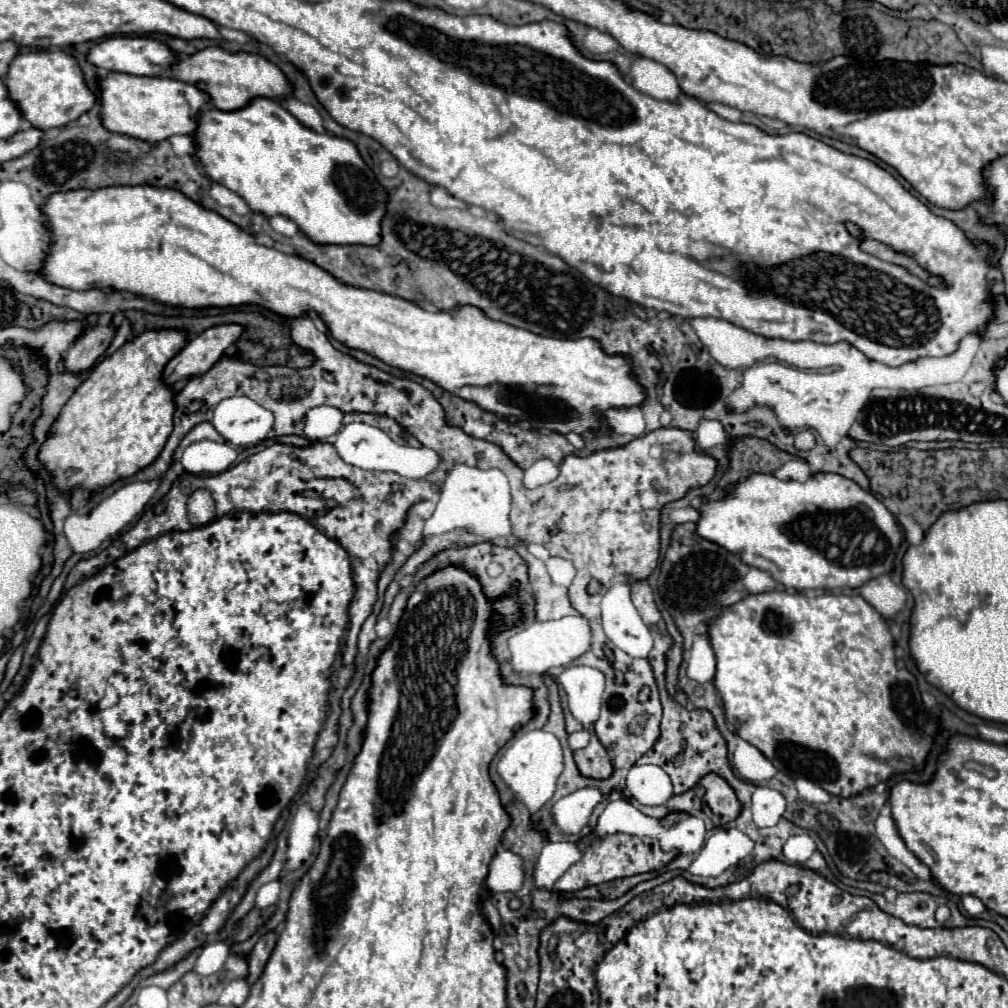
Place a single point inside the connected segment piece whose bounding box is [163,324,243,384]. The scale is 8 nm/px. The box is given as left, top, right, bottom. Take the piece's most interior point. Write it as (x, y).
(200, 353)

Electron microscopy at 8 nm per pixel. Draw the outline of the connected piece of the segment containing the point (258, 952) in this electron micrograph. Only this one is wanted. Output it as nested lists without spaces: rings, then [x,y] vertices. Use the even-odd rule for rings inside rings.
[[[271,930],[271,932],[267,932],[267,934],[263,934],[259,938],[259,942],[255,944],[255,948],[247,956],[247,960],[249,960],[249,974],[247,974],[249,984],[253,984],[261,976],[261,972],[263,972],[269,956],[271,956],[271,950],[273,950],[275,942],[277,942],[277,932]]]

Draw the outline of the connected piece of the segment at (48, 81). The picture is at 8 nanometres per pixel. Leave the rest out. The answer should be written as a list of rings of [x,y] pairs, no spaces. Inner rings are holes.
[[[61,50],[17,54],[9,64],[9,72],[3,82],[7,86],[9,100],[19,108],[23,118],[39,130],[67,126],[95,104],[95,96],[85,86],[77,60]]]

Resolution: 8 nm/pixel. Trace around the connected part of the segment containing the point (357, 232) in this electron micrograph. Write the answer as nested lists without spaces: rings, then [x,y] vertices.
[[[253,98],[245,108],[239,108],[239,110],[231,110],[231,112],[223,112],[223,110],[217,110],[217,108],[203,108],[199,114],[197,114],[197,128],[193,132],[193,140],[195,140],[195,146],[197,146],[197,152],[195,152],[195,158],[199,160],[201,168],[205,170],[205,174],[213,180],[213,182],[219,182],[223,186],[227,186],[231,192],[239,194],[251,210],[255,212],[261,212],[265,216],[275,216],[275,214],[281,214],[281,216],[287,216],[291,218],[313,242],[317,244],[365,244],[365,246],[375,246],[381,242],[381,218],[385,214],[385,202],[387,202],[387,192],[381,188],[381,184],[375,180],[371,168],[363,162],[363,158],[359,156],[357,148],[353,142],[349,142],[347,138],[339,138],[339,136],[331,136],[331,134],[325,134],[325,132],[315,132],[307,126],[303,126],[297,118],[293,118],[285,108],[281,108],[275,100],[271,98]]]

